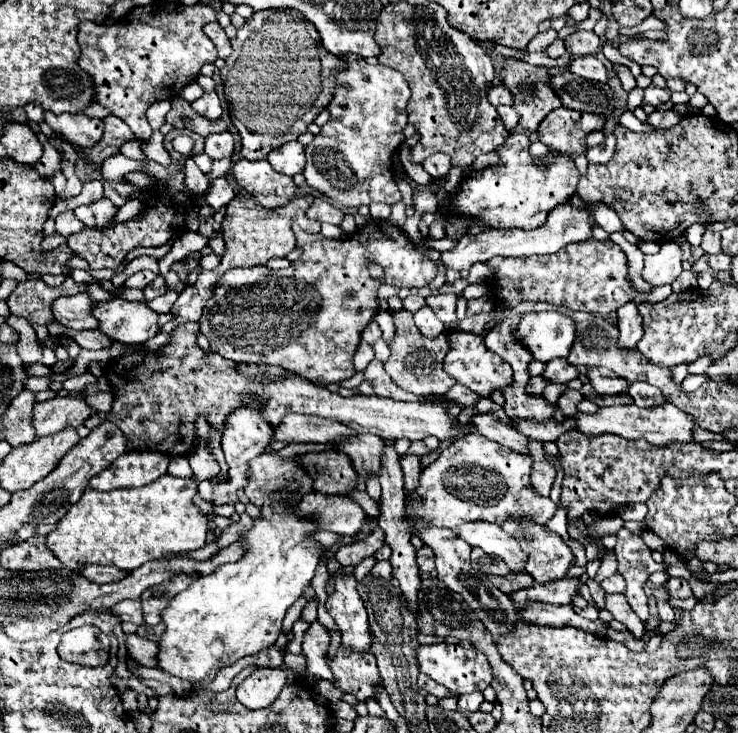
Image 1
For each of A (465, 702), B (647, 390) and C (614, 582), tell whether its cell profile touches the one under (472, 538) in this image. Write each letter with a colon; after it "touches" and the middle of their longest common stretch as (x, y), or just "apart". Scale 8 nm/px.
A: apart
B: apart
C: apart

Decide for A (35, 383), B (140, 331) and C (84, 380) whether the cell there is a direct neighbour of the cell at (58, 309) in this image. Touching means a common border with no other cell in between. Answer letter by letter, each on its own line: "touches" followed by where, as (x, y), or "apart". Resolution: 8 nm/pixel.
A: apart
B: touches (91, 315)
C: apart

